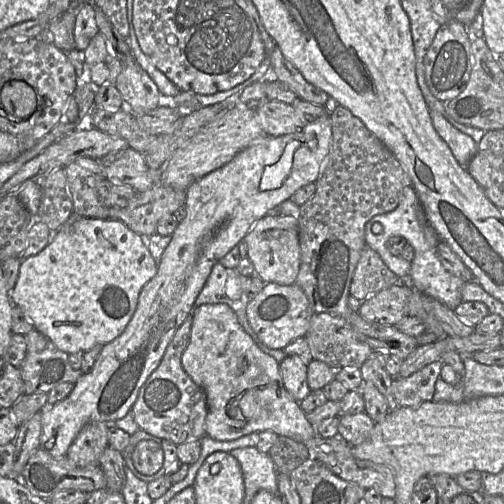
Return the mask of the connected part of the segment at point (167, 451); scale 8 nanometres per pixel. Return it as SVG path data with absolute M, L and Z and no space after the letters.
M141 429L130 437L122 456L130 471L147 483L168 475L171 467L181 464L176 444Z

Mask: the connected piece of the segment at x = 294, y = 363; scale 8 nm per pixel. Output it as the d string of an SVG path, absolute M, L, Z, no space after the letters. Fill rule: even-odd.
M286 355L279 363L279 370L284 387L294 400L300 402L309 395L307 364L299 356Z

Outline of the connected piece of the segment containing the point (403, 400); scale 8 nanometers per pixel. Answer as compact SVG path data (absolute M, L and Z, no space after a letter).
M435 361L406 378L393 379L392 392L400 407L418 407L433 401L442 361Z

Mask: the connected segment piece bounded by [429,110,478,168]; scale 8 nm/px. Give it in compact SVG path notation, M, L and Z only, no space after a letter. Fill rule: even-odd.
M430 110L429 113L436 132L448 145L458 163L466 168L478 152L477 144L470 136L451 125L439 112Z

